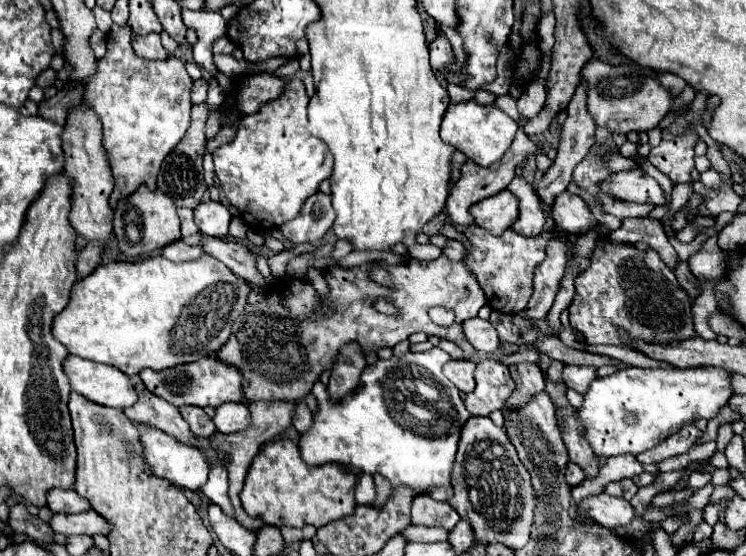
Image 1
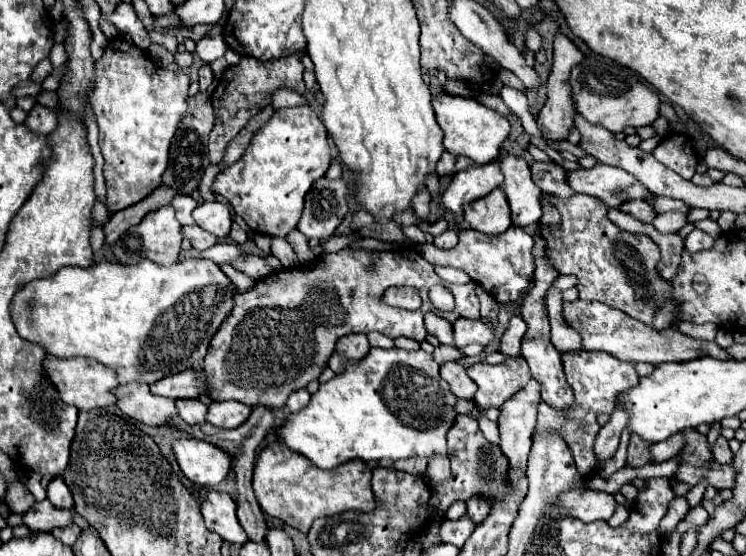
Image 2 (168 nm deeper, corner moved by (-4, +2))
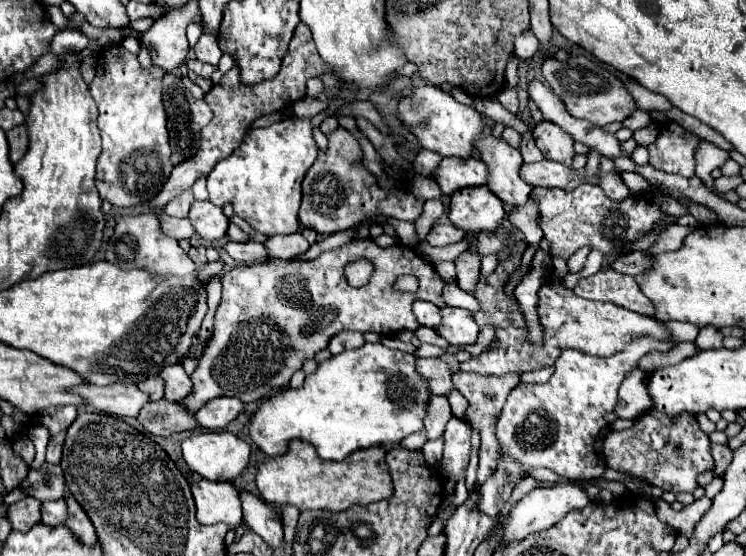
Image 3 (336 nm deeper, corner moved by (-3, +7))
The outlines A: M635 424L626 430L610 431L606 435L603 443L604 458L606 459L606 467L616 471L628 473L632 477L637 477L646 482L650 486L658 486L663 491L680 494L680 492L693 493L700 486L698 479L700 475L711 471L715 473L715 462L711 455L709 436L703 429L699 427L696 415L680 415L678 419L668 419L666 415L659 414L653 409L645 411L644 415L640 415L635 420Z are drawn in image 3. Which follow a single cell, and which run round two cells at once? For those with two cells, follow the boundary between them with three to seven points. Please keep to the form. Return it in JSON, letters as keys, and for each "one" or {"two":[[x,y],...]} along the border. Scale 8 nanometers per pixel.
{"A":"one"}

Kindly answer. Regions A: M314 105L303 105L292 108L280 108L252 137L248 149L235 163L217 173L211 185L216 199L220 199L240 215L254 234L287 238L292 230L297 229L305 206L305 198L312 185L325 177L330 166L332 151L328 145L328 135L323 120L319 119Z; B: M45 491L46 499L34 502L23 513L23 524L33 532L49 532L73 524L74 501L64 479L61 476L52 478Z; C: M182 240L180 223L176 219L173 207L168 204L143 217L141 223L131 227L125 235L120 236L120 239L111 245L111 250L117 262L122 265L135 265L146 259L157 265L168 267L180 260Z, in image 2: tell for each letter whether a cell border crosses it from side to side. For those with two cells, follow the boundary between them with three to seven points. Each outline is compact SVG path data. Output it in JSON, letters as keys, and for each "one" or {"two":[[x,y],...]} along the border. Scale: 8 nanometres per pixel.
{"A":"one","B":{"two":[[46,498],[57,508],[68,508],[71,510]]},"C":"one"}

